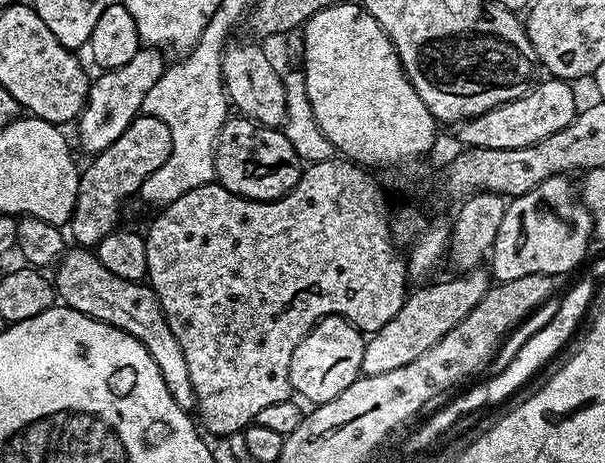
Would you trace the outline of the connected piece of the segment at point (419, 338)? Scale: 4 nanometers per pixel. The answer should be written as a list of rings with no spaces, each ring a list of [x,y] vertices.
[[[477,268],[452,277],[456,278],[436,282],[433,286],[424,286],[421,290],[413,289],[409,293],[402,308],[398,308],[398,313],[394,315],[394,320],[382,324],[382,328],[378,328],[378,332],[365,341],[360,365],[361,375],[382,376],[382,372],[391,372],[393,368],[406,368],[406,364],[410,364],[410,360],[418,360],[418,356],[422,356],[422,352],[434,348],[434,344],[438,344],[438,340],[442,340],[442,336],[446,336],[446,332],[450,332],[450,328],[454,328],[454,324],[462,324],[462,320],[466,320],[466,316],[470,316],[470,311],[478,305],[478,300],[482,300],[482,296],[486,296],[490,285],[489,271]]]

